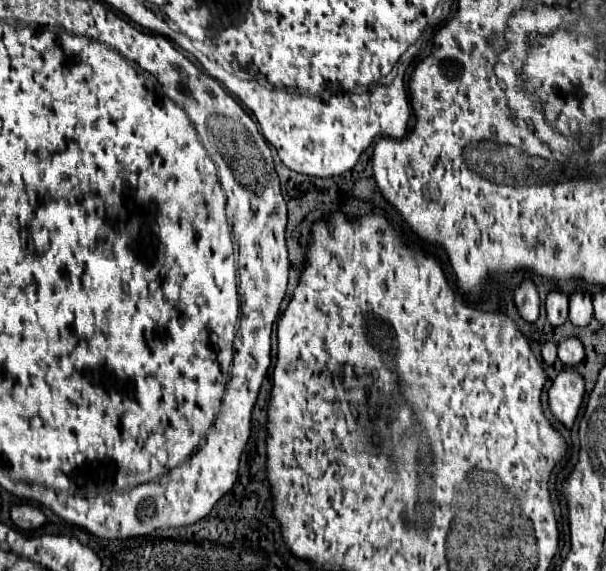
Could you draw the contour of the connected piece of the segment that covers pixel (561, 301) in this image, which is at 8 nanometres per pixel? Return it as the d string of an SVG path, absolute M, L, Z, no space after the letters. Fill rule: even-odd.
M552 290L546 298L546 314L548 314L548 322L552 326L560 326L568 320L568 296L562 292Z

